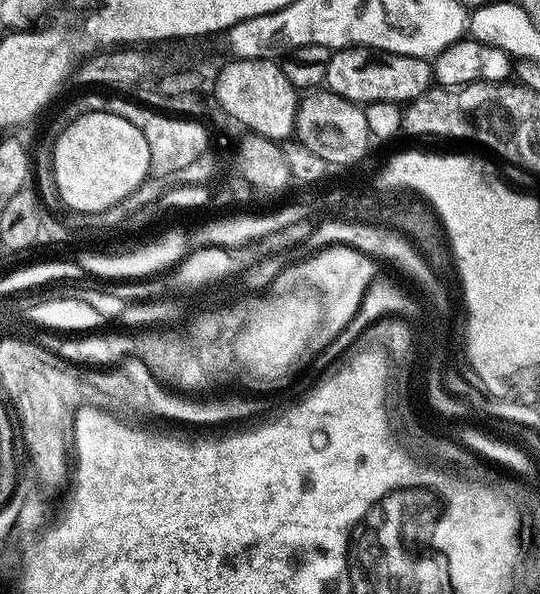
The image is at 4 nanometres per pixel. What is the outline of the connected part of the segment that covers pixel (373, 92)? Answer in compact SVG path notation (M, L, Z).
M352 45L336 50L330 56L325 85L328 92L364 107L377 101L408 103L423 95L431 85L431 65L420 57L408 57L372 49L367 45Z

